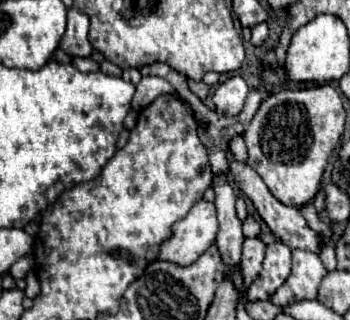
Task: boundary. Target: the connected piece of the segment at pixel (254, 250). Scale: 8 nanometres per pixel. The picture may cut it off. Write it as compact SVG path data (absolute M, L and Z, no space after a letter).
M246 238L244 250L242 250L242 274L244 274L244 288L252 284L252 280L262 270L266 244L260 238Z

